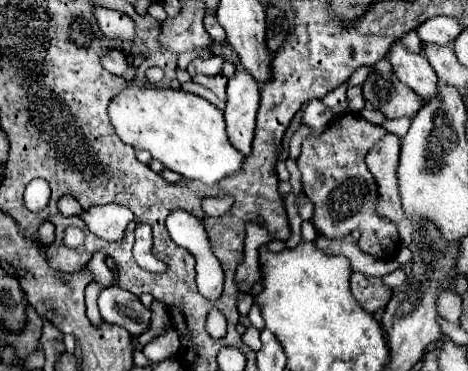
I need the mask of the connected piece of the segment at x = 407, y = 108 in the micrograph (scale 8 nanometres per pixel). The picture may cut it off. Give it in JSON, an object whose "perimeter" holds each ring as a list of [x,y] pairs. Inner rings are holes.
{"perimeter":[[[371,72],[367,82],[363,84],[363,96],[373,104],[375,110],[385,114],[387,120],[393,118],[411,118],[423,106],[421,98],[405,86],[393,72],[375,74]]]}

